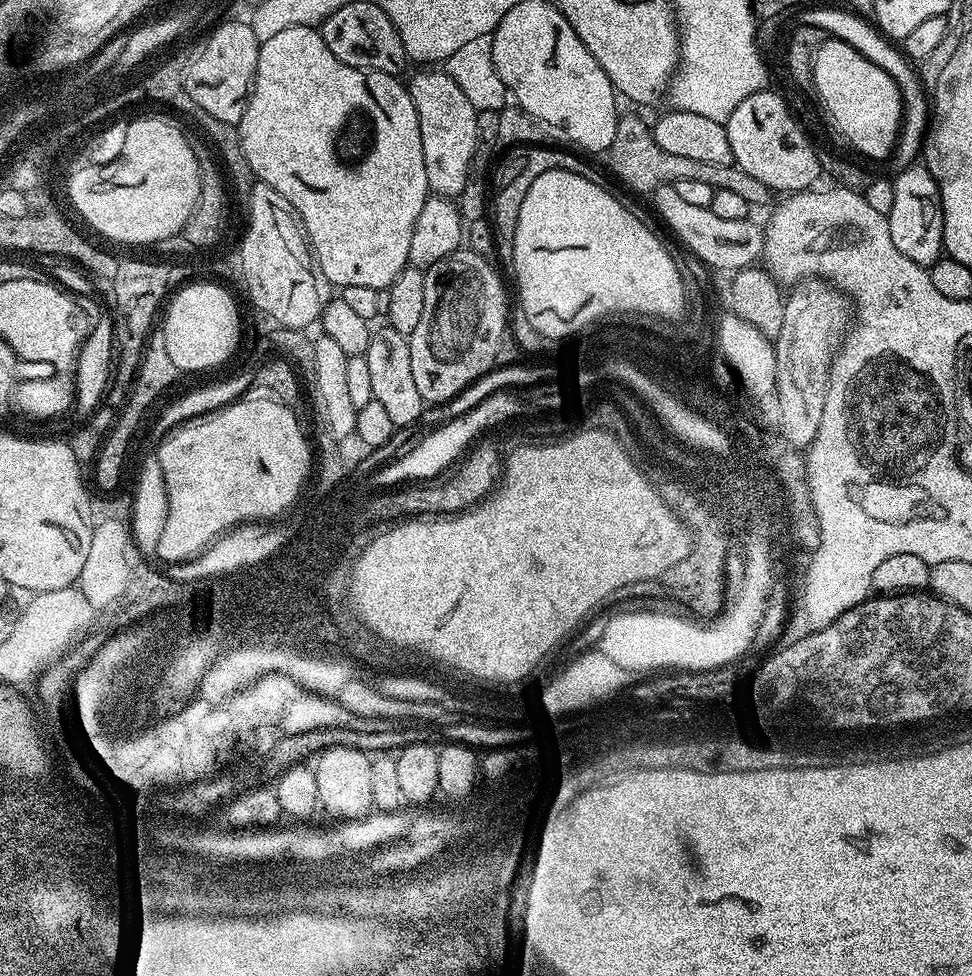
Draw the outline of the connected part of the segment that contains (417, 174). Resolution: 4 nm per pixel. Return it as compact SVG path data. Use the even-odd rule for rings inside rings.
M299 24L290 30L282 30L282 34L274 34L274 38L263 41L258 54L256 76L252 79L252 90L248 97L248 105L240 119L239 134L241 150L248 160L253 177L261 184L268 184L278 195L291 206L296 213L310 245L310 251L318 265L318 272L325 281L335 286L370 286L377 290L387 289L398 278L403 268L409 267L410 234L414 234L414 222L418 222L418 214L428 200L430 189L426 178L426 162L422 162L422 136L418 130L418 112L410 98L407 87L399 84L396 76L385 72L363 72L361 68L346 66L326 46L315 27Z

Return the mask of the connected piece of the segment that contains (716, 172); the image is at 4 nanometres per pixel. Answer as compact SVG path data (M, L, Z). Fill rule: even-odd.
M624 115L617 121L614 145L616 145L616 168L614 176L629 189L633 186L646 186L646 182L657 182L659 186L664 183L675 184L682 178L695 178L698 182L705 182L715 190L724 189L737 192L746 200L749 206L762 206L769 202L772 196L772 190L760 181L753 178L750 174L746 174L741 168L737 168L734 164L728 166L715 166L708 162L695 161L692 158L678 157L674 154L666 154L654 142L649 125L636 117ZM628 168L632 168L634 172L640 174L640 178L632 180L628 176Z

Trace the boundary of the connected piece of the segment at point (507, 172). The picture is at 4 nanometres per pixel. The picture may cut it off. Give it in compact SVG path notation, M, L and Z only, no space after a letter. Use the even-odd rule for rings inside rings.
M522 144L511 147L499 158L500 165L494 168L494 191L490 196L490 216L496 219L496 248L505 258L511 257L516 245L516 219L518 210L522 206L522 198L526 198L526 190L534 186L534 178L538 174L546 174L563 170L570 174L578 174L586 182L594 182L598 186L605 182L604 176L592 164L587 164L584 160L579 160L575 156L577 153L563 152L560 146L541 146L539 144Z

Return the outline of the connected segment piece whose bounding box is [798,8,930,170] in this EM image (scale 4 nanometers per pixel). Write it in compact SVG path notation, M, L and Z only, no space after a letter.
M816 8L813 12L802 13L798 20L800 24L809 24L815 28L820 28L829 37L845 40L847 44L854 46L854 50L858 50L858 54L862 54L870 62L874 62L874 66L878 66L882 70L886 70L886 74L890 74L890 78L896 83L900 91L900 103L902 105L902 123L894 149L894 161L896 160L897 164L895 167L903 170L915 161L912 160L915 156L917 159L918 153L921 151L922 141L925 138L925 131L930 119L929 97L921 84L917 69L909 63L903 51L893 41L881 35L871 23L868 25L860 17L863 15L853 14L848 10L843 11L839 12L836 8Z

